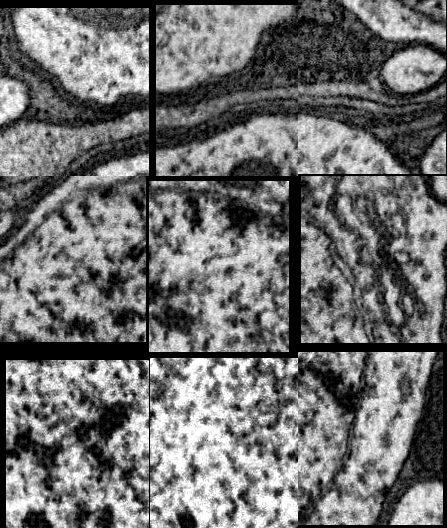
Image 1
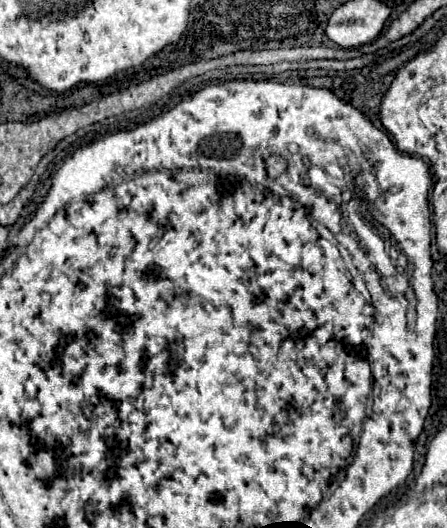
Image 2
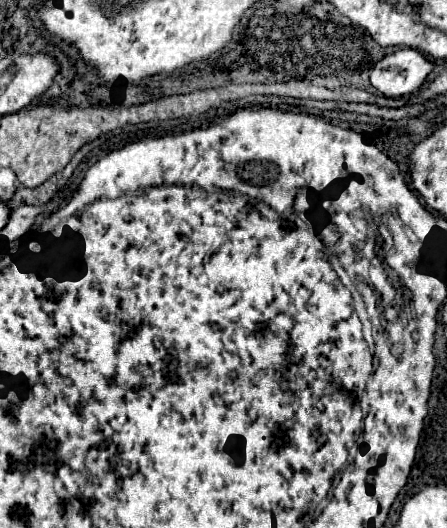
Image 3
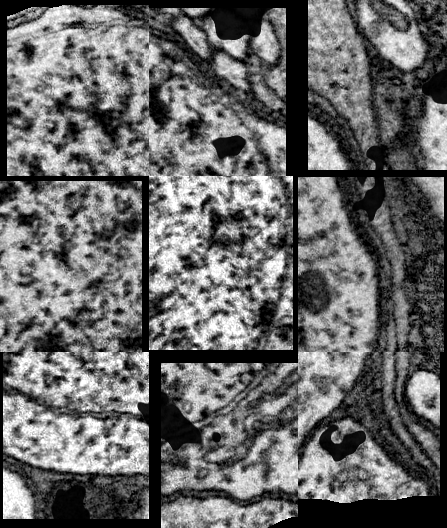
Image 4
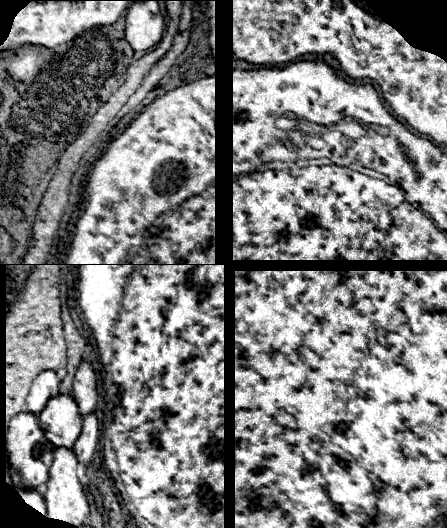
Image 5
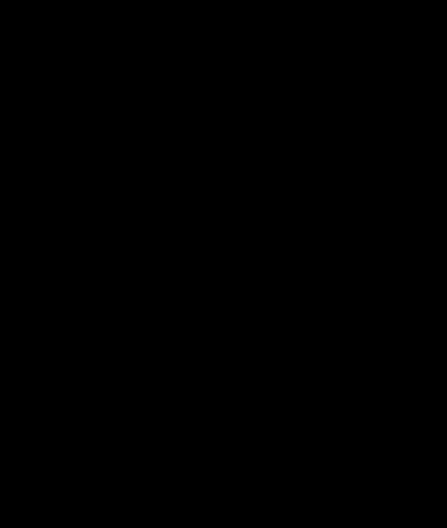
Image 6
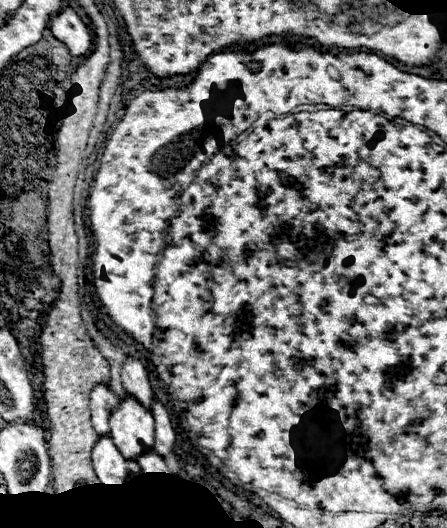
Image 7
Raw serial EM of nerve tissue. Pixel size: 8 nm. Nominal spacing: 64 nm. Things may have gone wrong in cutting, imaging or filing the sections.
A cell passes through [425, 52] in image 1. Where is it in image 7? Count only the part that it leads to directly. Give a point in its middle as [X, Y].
[68, 27]

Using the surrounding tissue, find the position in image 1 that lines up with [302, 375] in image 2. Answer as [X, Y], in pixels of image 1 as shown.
[293, 416]

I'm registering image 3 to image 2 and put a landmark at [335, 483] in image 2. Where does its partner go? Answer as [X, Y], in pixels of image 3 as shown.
[306, 523]

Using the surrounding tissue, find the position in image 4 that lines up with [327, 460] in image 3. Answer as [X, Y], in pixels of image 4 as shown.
[46, 384]

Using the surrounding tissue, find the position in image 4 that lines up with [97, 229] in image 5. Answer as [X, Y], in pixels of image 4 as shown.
[329, 213]

